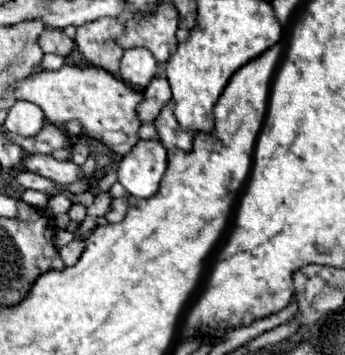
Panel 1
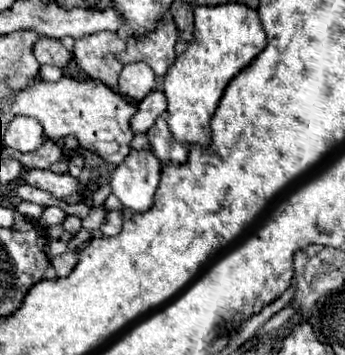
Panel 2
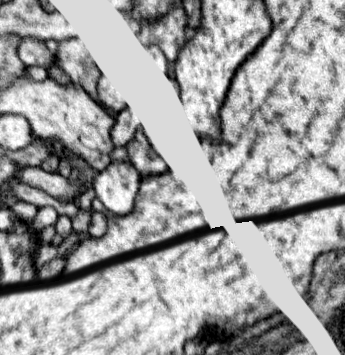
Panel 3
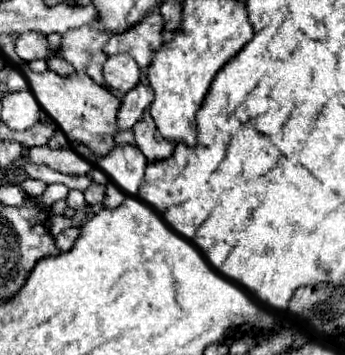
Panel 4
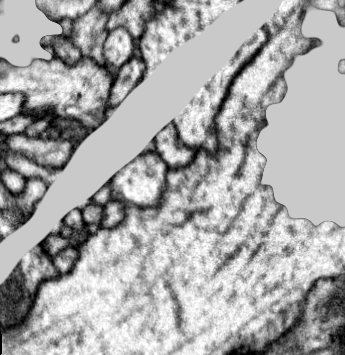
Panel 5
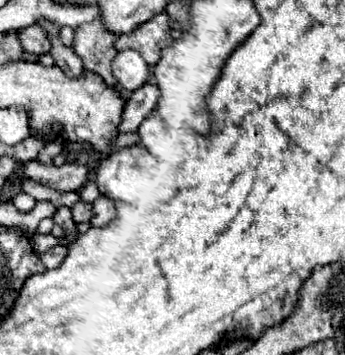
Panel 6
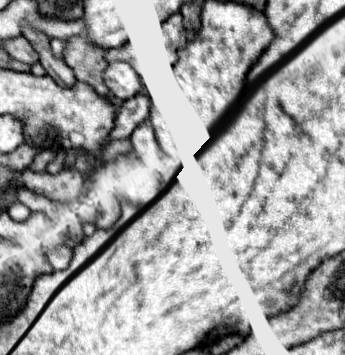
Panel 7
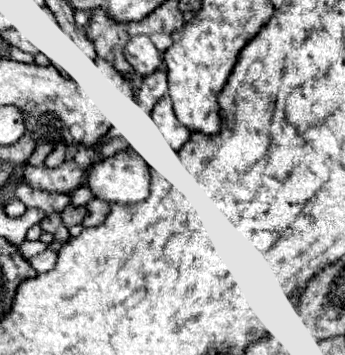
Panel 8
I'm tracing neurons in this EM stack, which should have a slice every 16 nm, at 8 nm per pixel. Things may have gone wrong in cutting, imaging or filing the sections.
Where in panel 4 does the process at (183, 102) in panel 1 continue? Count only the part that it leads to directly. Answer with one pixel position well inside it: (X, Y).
(215, 28)

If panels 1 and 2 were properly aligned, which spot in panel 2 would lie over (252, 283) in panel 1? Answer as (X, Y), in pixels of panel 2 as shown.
(260, 268)

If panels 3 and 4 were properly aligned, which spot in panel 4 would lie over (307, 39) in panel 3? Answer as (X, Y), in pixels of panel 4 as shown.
(287, 48)

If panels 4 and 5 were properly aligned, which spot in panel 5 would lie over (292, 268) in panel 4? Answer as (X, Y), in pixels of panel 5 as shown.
(311, 264)

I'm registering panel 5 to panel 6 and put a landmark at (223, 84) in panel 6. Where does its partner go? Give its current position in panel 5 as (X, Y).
(230, 102)

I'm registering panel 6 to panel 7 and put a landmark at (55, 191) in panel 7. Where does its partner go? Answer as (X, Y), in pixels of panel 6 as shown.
(60, 182)

